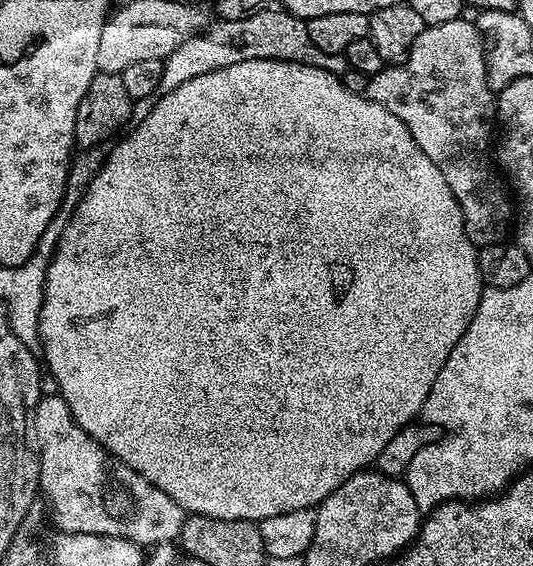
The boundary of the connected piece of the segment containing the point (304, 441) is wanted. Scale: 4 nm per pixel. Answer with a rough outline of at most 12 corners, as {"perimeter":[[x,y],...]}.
{"perimeter":[[165,92],[38,319],[185,514],[320,504],[486,288],[406,123]]}

